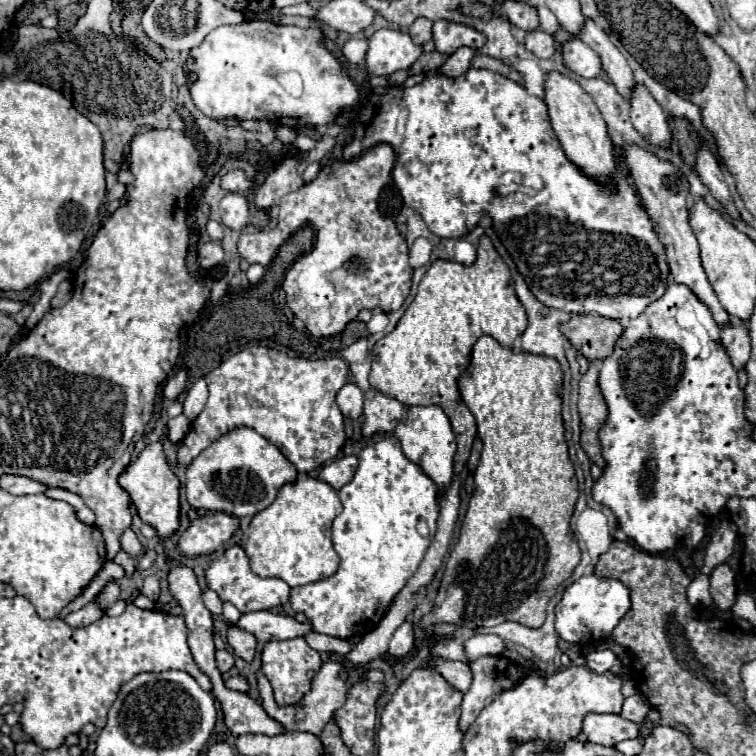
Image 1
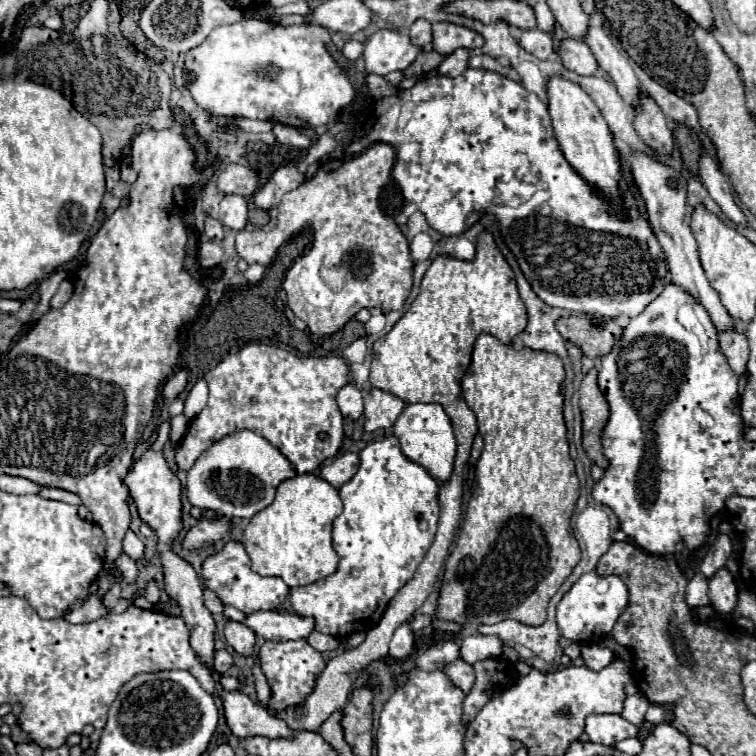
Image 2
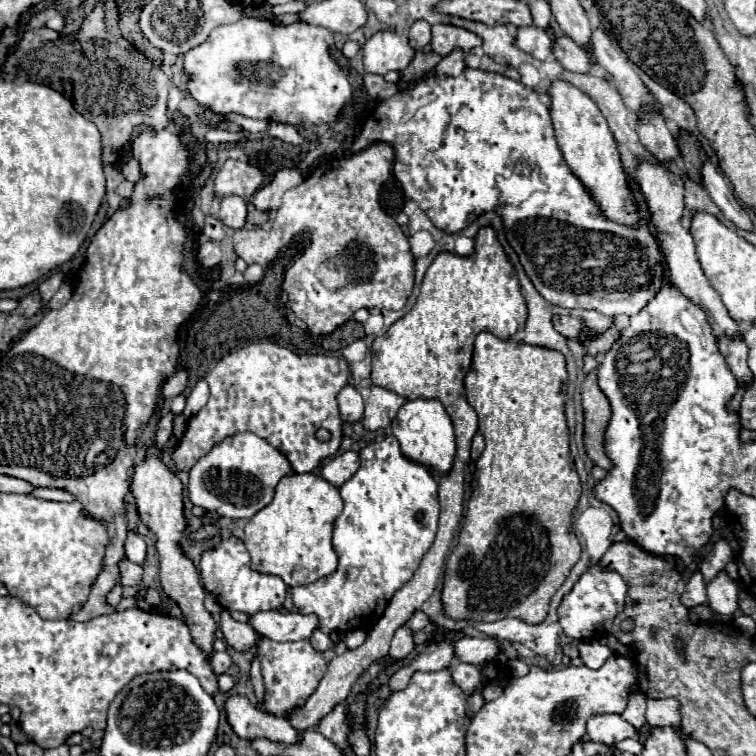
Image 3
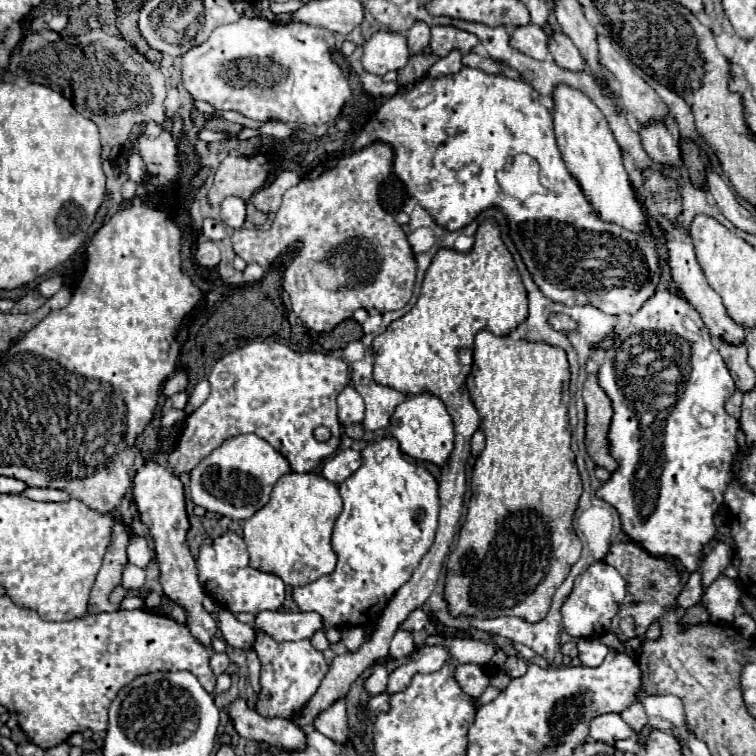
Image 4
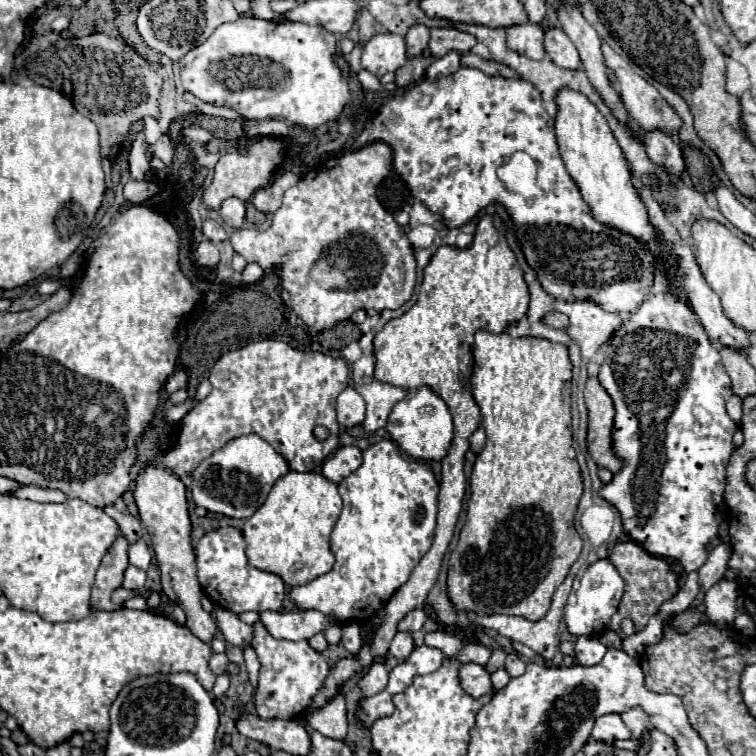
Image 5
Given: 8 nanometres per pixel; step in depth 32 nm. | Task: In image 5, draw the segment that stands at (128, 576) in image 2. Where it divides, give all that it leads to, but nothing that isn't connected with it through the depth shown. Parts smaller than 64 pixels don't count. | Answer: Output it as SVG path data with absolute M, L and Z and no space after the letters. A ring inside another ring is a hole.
M128 566L126 572L124 572L124 582L122 582L122 588L126 590L138 590L142 588L146 582L146 572L136 568L136 566Z

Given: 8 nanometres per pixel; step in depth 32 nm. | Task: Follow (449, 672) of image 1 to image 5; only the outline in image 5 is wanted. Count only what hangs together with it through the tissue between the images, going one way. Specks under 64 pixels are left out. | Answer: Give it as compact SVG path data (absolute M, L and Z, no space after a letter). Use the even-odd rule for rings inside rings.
M466 664L460 666L458 670L458 678L460 678L460 686L464 692L468 692L472 698L480 698L484 694L488 694L492 690L490 684L490 674L484 666L480 664Z

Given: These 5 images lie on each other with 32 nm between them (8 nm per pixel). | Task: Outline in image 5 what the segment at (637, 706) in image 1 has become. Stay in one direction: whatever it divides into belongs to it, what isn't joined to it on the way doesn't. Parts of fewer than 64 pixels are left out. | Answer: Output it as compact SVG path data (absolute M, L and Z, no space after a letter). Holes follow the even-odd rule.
M632 708L628 712L622 714L622 720L624 724L632 730L634 738L640 738L640 734L650 728L650 720L648 720L648 714L642 710L642 708Z

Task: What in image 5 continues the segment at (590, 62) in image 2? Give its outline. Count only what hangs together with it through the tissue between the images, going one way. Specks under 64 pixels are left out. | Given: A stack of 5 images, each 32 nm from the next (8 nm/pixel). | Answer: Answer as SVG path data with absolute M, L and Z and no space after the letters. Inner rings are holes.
M550 28L550 30L546 32L544 46L546 46L546 52L550 54L550 58L554 60L556 66L568 68L568 70L578 70L578 68L582 68L582 64L580 64L580 54L576 52L576 46L572 44L572 40L570 40L562 30Z

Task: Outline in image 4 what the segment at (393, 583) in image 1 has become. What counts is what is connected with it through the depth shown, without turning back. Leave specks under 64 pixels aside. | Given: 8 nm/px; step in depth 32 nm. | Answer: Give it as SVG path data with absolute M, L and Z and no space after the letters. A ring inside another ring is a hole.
M392 436L368 444L360 454L362 466L338 486L340 496L344 500L344 510L338 516L332 534L332 548L338 556L336 570L332 574L318 578L316 582L292 590L292 598L300 612L318 612L324 620L324 630L376 624L388 600L400 586L404 586L410 580L412 572L418 568L422 556L432 546L436 534L440 508L438 482L426 470L426 466L406 458Z

